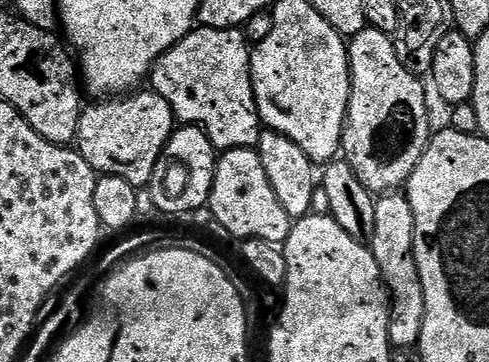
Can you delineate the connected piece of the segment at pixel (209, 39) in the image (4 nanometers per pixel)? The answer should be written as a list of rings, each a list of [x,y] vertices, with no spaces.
[[[193,27],[186,38],[179,40],[170,51],[163,52],[160,59],[152,65],[151,80],[151,87],[162,98],[166,98],[166,102],[170,102],[177,121],[184,126],[201,128],[221,153],[232,148],[255,148],[260,141],[262,121],[260,111],[256,109],[252,85],[250,41],[240,28]]]

